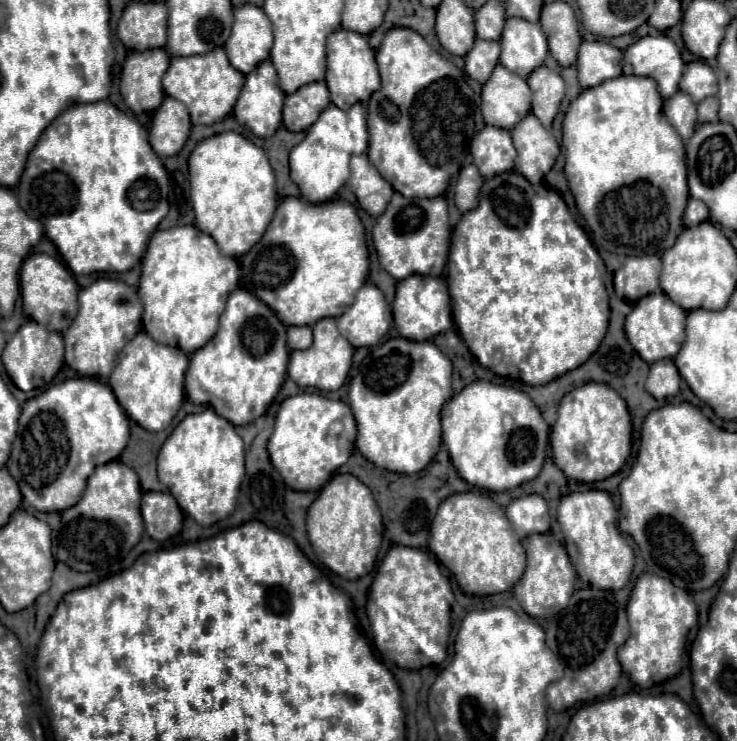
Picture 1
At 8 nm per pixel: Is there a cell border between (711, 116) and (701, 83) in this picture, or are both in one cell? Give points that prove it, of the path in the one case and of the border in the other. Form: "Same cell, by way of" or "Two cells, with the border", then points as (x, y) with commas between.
Two cells, with the border (696, 103), (702, 102), (705, 98), (708, 98), (709, 96), (716, 96)

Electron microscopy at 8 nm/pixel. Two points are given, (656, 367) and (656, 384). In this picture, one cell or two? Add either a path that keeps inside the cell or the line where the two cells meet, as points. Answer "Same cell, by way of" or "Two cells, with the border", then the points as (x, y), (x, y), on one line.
Same cell, by way of (654, 376)

